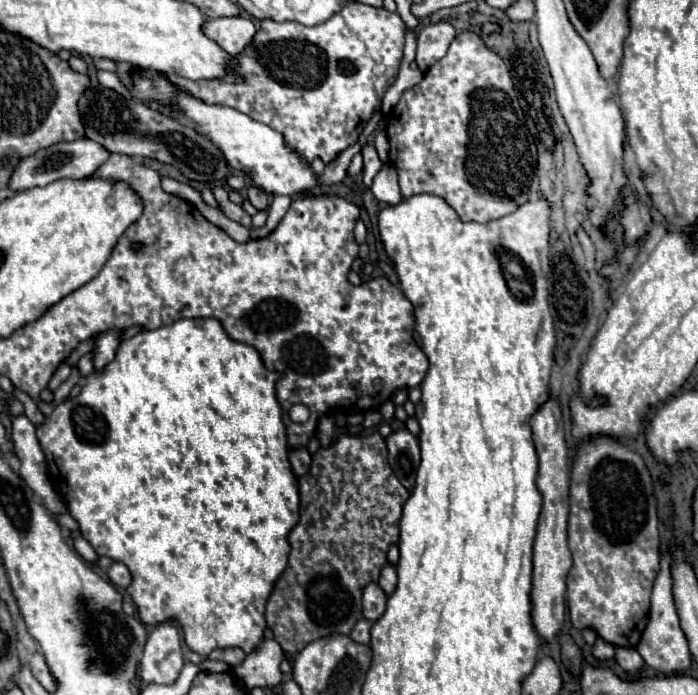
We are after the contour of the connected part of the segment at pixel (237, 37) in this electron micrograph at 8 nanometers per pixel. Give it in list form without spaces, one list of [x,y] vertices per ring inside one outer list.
[[[246,16],[216,18],[206,22],[206,36],[214,38],[232,56],[242,54],[242,50],[252,42],[254,34],[256,34],[256,24]]]

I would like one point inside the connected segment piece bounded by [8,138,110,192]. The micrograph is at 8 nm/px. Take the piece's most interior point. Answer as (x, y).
(78, 159)

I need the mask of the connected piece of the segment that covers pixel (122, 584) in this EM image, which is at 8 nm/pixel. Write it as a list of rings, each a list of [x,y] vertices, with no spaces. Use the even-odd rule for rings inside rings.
[[[116,562],[116,564],[112,564],[112,566],[108,568],[108,578],[110,578],[118,588],[128,588],[130,582],[132,582],[130,570],[128,570],[124,564],[120,564],[120,562]]]

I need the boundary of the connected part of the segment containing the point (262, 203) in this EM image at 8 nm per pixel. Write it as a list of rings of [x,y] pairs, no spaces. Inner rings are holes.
[[[250,188],[250,190],[248,190],[248,200],[250,200],[252,206],[258,208],[258,210],[266,210],[266,208],[268,208],[266,192],[260,190],[260,188]]]

